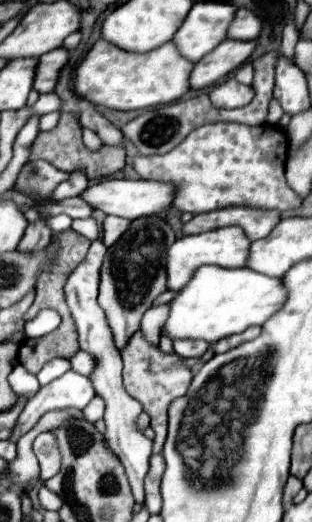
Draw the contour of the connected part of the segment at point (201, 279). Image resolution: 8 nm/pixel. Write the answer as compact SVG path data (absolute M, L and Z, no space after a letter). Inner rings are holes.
M204 265L194 271L192 279L176 293L168 303L168 319L160 327L160 335L168 339L204 339L216 343L224 337L246 331L252 325L262 325L268 321L284 303L284 287L280 279L266 277L244 267L222 269Z

